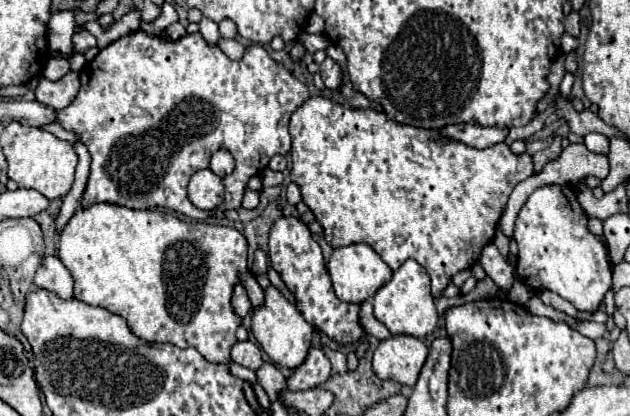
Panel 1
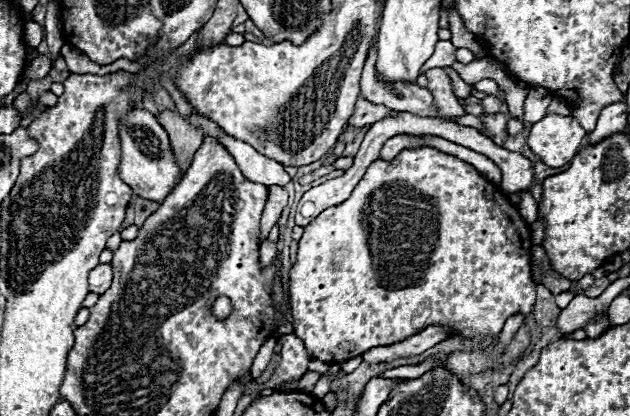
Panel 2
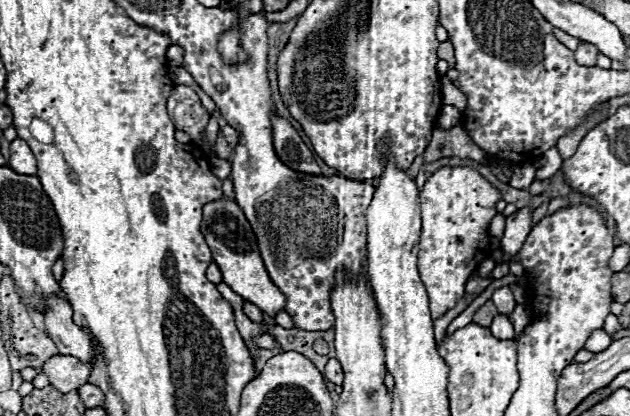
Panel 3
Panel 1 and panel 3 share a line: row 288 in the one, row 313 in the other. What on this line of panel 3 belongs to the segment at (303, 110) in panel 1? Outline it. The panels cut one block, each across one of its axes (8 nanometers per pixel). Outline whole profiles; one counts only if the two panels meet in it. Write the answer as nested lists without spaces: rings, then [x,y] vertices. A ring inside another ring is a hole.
[[[458,166],[458,168],[440,168],[438,172],[434,172],[426,180],[420,192],[420,200],[422,200],[422,234],[420,234],[418,270],[420,276],[424,276],[424,286],[428,290],[432,304],[432,318],[436,320],[444,312],[448,312],[458,298],[462,298],[466,280],[480,266],[480,262],[484,262],[490,256],[488,226],[490,220],[496,216],[494,204],[500,200],[500,192],[490,182],[486,182],[476,170]]]

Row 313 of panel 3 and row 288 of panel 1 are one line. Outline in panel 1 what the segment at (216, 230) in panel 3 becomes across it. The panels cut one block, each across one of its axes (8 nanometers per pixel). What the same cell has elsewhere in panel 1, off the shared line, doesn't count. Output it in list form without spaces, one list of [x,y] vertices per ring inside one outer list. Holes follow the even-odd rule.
[[[268,286],[264,290],[264,304],[260,308],[254,308],[252,312],[252,334],[262,346],[262,350],[280,366],[288,366],[294,370],[300,366],[310,350],[314,328],[302,318],[302,314],[296,310],[296,306],[276,288]]]

